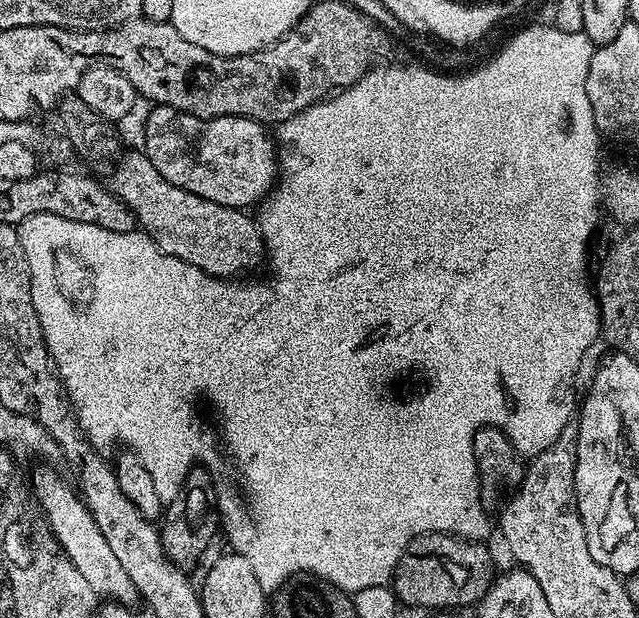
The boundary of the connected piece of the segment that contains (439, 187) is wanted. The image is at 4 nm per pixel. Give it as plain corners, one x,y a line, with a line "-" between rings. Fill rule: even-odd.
535,25
524,38
517,40
517,44
512,44
508,49
500,49
499,58
485,63
480,70
475,70
472,74
462,72
453,80
442,77
430,78
423,75
423,70
390,70
387,64
379,64
380,66
376,65
374,69
364,74
361,80
348,86
346,90
332,93
322,102
314,102
310,108
303,110
297,116
278,123
277,181
267,197
257,206
259,236
265,247
266,261
268,263
271,261
271,279
268,282
247,282
242,286
239,283
242,281
217,278
214,274
207,274
201,268
195,268
193,264
177,256
160,252
150,234
139,228
129,232
109,232
109,228
101,228
97,224
81,224
52,214
34,214
18,223
19,243
21,248
25,248
25,256
29,264
33,308
41,324
43,342
51,353
51,361
60,382
63,383
63,389
71,399
71,409
79,419
79,428
91,445
104,448
103,446
115,446
120,442
120,447
135,453
145,468
152,473
157,492
167,500
176,498
183,488
187,473
200,464
206,463
203,461
215,450
215,438
211,435
210,428
205,423
199,422
199,401
204,398
219,417
219,426
223,429
223,442
227,445
228,452
235,457
235,466
243,477
243,490
247,493
247,503
234,498
231,494
225,495
224,498
222,495
218,499
217,509
221,515
221,530
222,533
227,533
226,545
234,553
245,556
245,560
249,560
249,565
253,567
253,576
257,576
257,584
261,584
263,593
268,596
274,595
276,590
288,585
289,580
294,579
291,578
294,574
312,574
315,577
312,579
322,580
334,586
336,590
348,592
388,585
395,574
395,566
407,550
407,546
423,534
448,534
467,539
468,542
486,543
491,530
493,534
493,526
492,523
490,526
486,522
487,514
483,511
485,498
481,493
479,463
475,452
475,437
481,433
479,422
500,422
510,432
511,438
519,441
524,455
534,456
548,450
554,444
555,438
561,436
565,427
572,425
577,414
577,410
570,406
569,401
569,376
575,370
575,362
589,353
585,345
590,343
595,346
601,334
599,300
593,289
592,275
591,278
587,275
587,249
590,248
591,237
599,226
599,210
601,214
601,170
599,174
601,135
595,126
593,108
589,108
589,96
585,92
585,76
589,72
592,49
593,44
582,33
561,32
557,28

